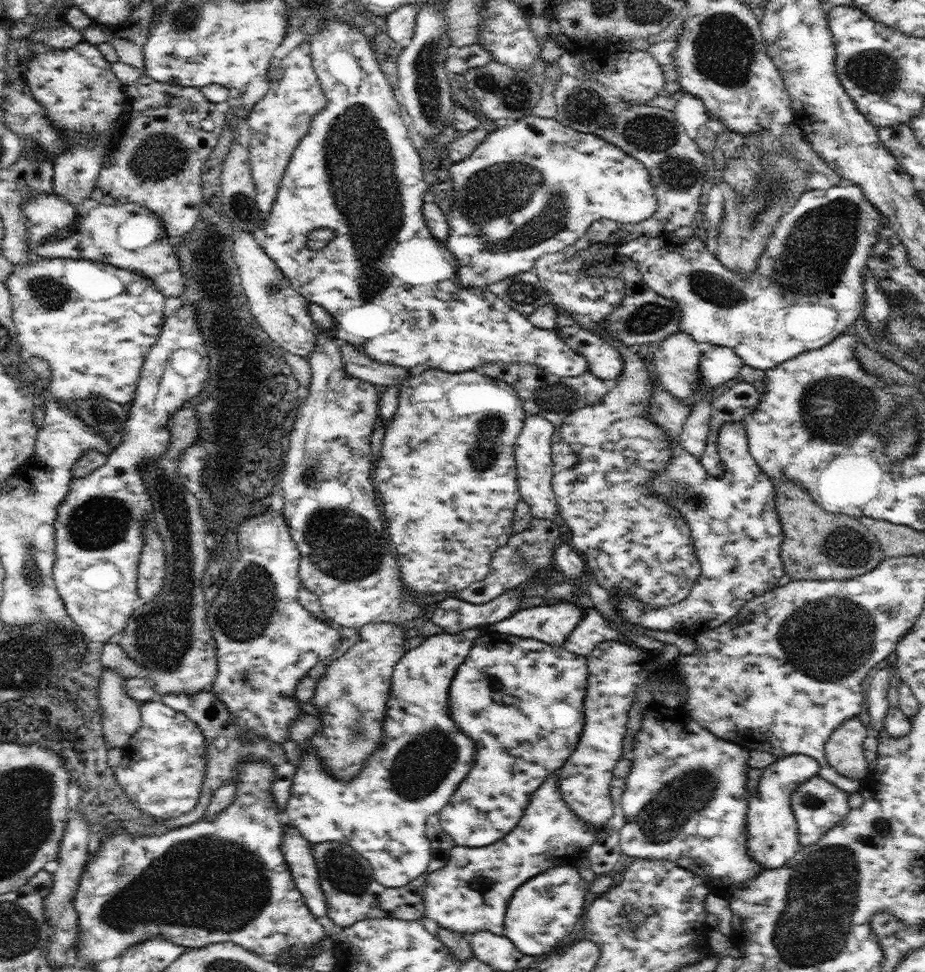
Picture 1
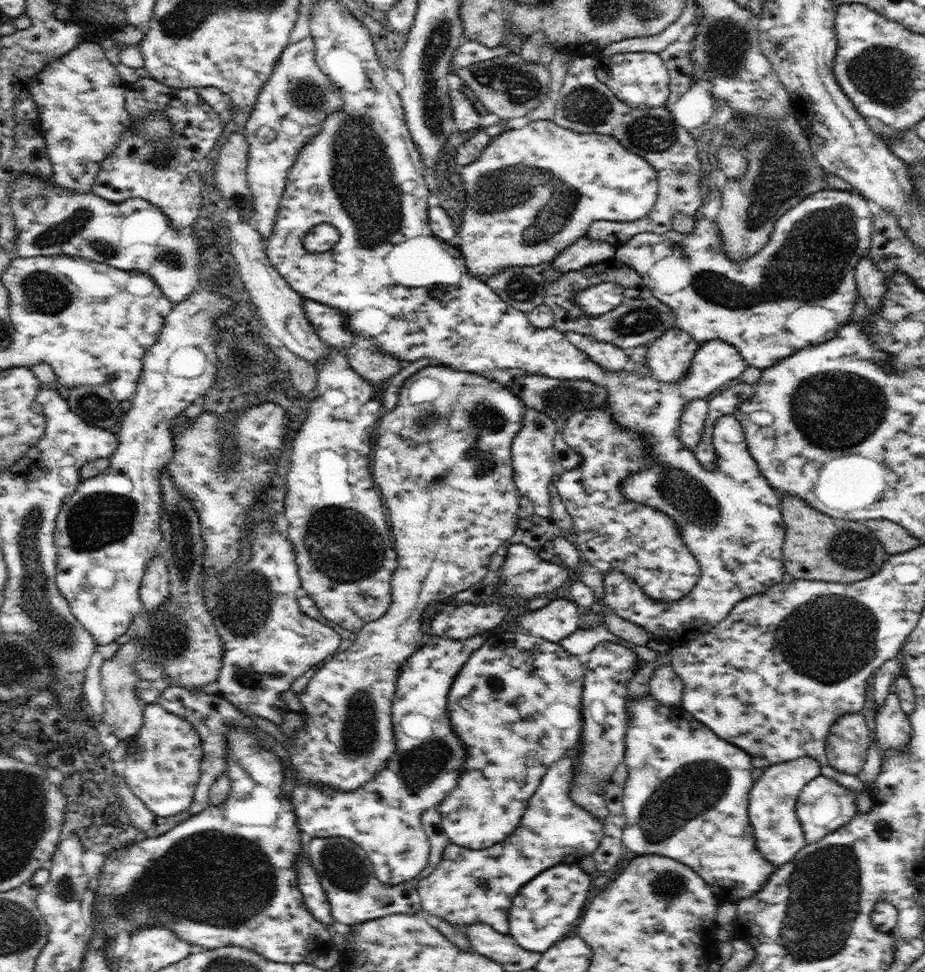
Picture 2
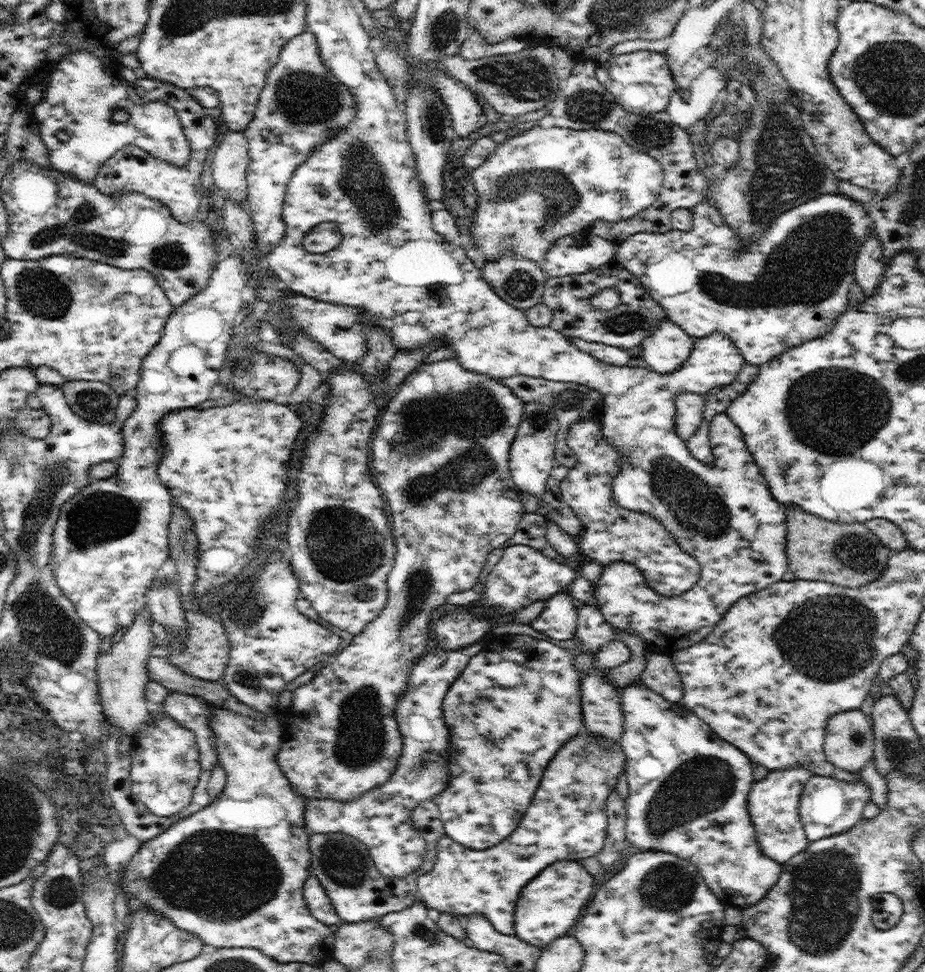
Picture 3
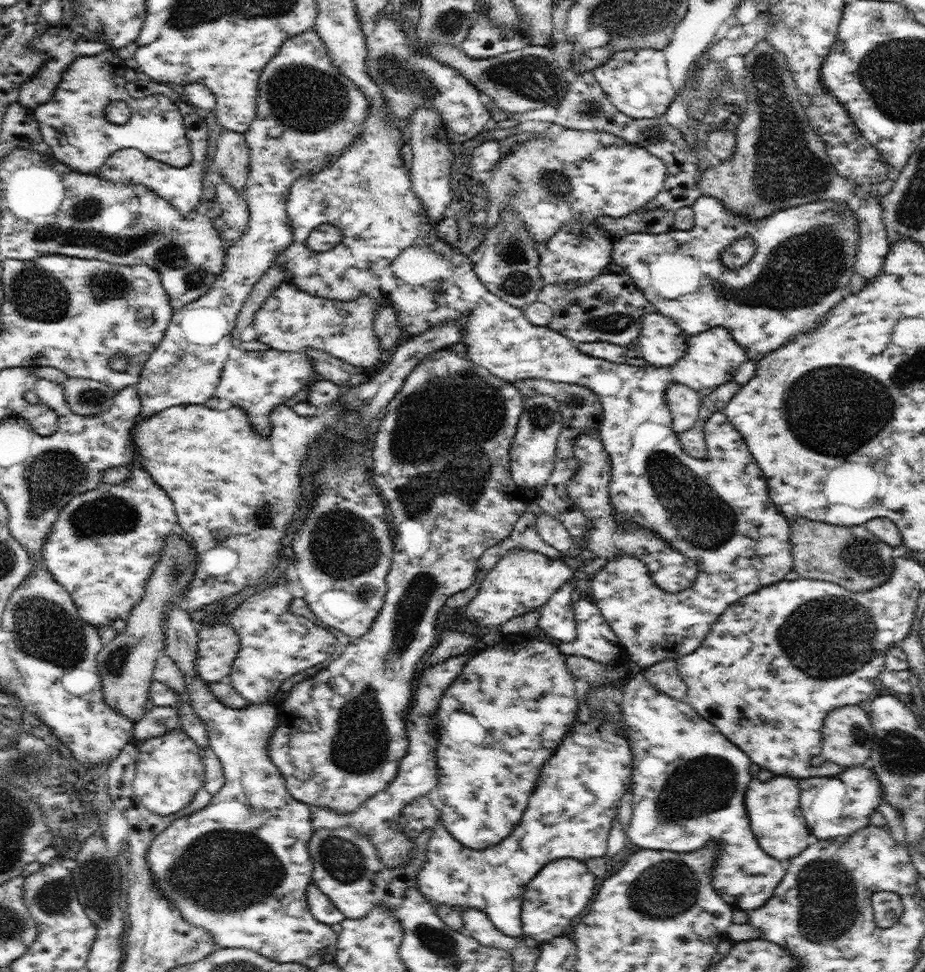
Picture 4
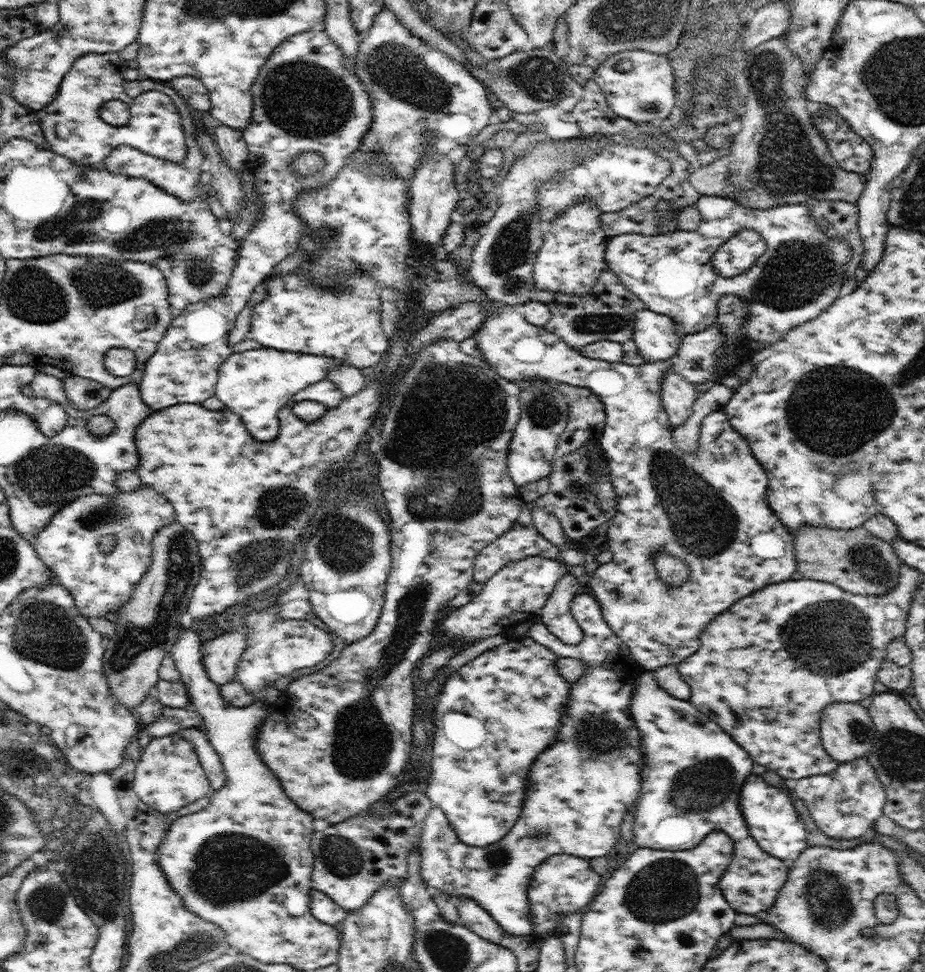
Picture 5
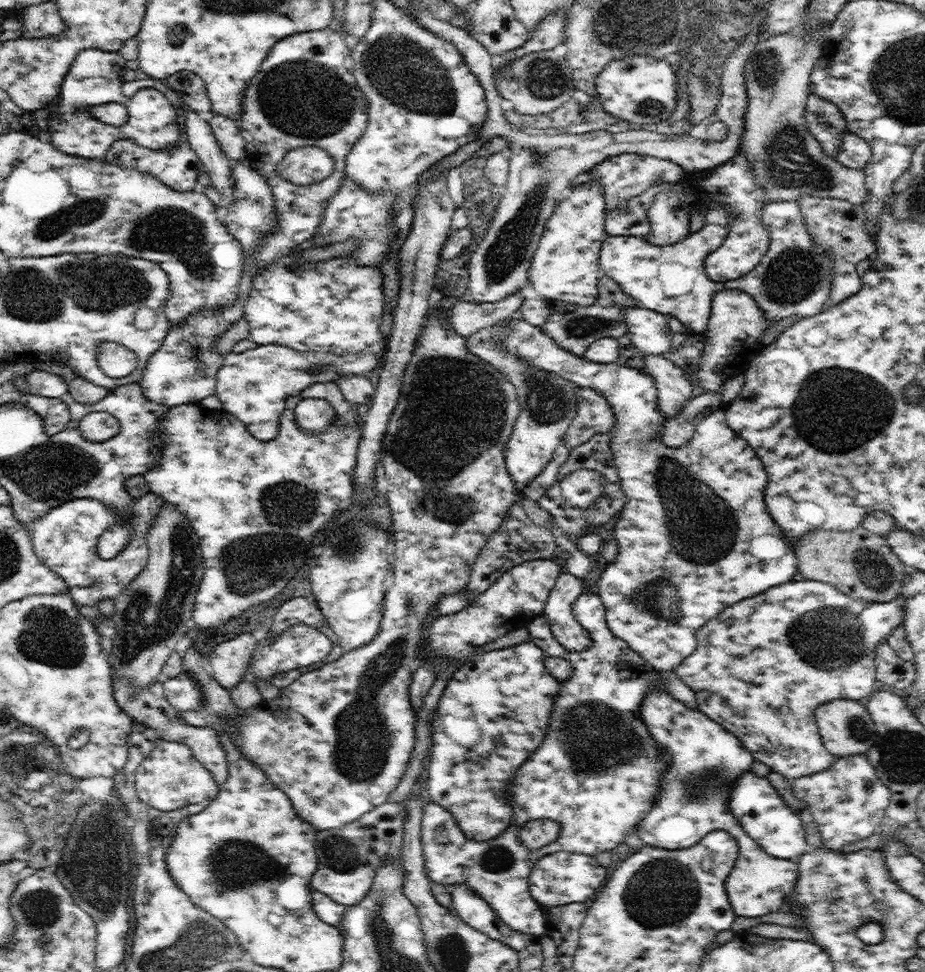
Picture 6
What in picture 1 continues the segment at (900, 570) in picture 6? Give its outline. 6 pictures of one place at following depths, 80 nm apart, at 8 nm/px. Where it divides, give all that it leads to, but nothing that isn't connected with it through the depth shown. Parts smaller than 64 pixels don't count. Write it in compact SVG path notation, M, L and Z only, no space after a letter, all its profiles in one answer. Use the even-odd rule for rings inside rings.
M785 480L776 484L776 510L783 528L781 559L785 574L796 580L848 580L874 570L881 563L883 551L873 532L856 517L841 512L828 512L816 504L810 493L797 480Z

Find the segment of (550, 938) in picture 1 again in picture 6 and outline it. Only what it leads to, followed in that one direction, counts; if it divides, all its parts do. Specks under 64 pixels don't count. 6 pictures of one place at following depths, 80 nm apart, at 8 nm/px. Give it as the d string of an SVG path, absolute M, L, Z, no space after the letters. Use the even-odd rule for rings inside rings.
M554 851L540 858L532 867L528 885L530 894L540 907L570 905L577 902L584 903L591 899L592 894L602 888L602 884L607 880L607 868L602 867L596 860L587 854Z

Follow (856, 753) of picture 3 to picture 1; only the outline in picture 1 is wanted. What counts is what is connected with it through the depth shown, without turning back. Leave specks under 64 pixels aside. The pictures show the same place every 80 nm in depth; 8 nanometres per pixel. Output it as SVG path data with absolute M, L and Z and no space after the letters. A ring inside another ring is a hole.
M857 716L840 724L825 743L825 755L830 766L846 778L864 779L868 774L868 764L862 744L870 734Z

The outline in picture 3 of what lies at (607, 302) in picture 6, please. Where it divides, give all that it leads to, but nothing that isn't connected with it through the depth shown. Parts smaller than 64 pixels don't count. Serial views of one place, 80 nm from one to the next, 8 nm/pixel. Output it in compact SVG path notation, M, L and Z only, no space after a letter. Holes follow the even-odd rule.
M612 259L596 270L584 274L567 274L566 276L549 277L545 284L545 291L541 303L552 310L553 319L549 324L554 330L565 334L567 337L580 338L588 342L609 344L621 349L628 349L640 346L641 342L650 334L664 319L668 319L666 311L662 306L652 299L643 288L642 283L627 268L624 268L618 261ZM608 286L617 288L620 293L621 302L616 309L599 312L590 306L590 299L600 290Z

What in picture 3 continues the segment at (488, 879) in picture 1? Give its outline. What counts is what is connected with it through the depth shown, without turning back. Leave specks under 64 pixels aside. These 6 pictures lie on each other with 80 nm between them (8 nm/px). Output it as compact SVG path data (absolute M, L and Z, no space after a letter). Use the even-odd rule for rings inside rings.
M586 730L571 738L548 763L539 788L526 809L520 824L508 838L484 850L472 850L452 840L448 835L437 842L434 866L417 878L418 898L429 909L436 908L457 917L468 918L479 914L506 935L514 935L514 917L517 898L522 889L549 864L561 860L581 861L595 856L605 845L607 835L607 798L616 790L618 777L625 774L626 757L621 743L611 743L604 737L589 735Z

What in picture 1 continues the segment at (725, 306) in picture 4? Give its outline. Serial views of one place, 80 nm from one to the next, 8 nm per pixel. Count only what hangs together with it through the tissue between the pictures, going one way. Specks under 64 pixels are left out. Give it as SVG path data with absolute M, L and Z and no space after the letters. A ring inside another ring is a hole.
M833 186L829 190L808 190L803 193L798 203L788 214L784 215L775 225L768 246L760 255L757 265L749 274L749 277L741 277L738 273L733 273L726 265L720 262L716 254L708 251L708 246L696 235L691 239L672 239L667 234L660 237L648 237L641 235L639 238L631 238L629 241L622 243L617 249L614 256L628 256L636 261L638 270L642 275L642 280L652 289L664 298L670 298L674 303L680 305L682 318L680 328L688 333L697 343L708 342L714 346L724 345L734 349L734 352L747 364L756 369L767 371L774 368L777 364L782 364L802 352L814 350L832 342L837 336L852 329L858 315L860 315L865 306L864 279L865 270L868 269L865 260L869 258L874 244L878 244L878 232L884 223L880 220L878 209L866 199L862 189L858 186Z

